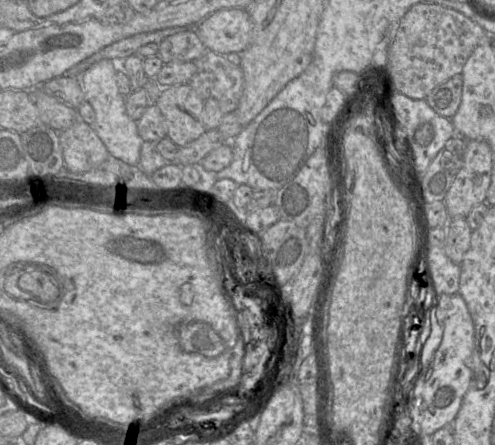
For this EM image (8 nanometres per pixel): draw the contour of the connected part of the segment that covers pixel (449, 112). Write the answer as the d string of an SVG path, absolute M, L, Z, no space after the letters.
M462 74L454 75L446 82L436 86L425 100L438 115L451 119L461 103L462 87Z

